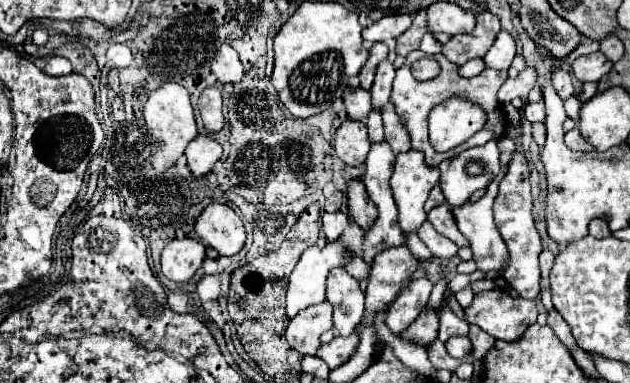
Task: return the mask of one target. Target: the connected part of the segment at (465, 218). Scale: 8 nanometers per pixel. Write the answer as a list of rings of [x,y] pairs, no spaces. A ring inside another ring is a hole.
[[[507,136],[501,138],[499,140],[499,149],[501,152],[501,170],[497,177],[491,181],[491,185],[487,187],[487,193],[485,193],[481,199],[477,199],[477,201],[467,201],[467,203],[463,203],[461,207],[453,207],[453,205],[451,205],[451,211],[453,211],[453,215],[455,215],[455,223],[457,223],[459,231],[471,241],[473,261],[477,263],[477,269],[481,269],[481,271],[485,271],[485,273],[487,273],[487,271],[499,271],[499,273],[501,273],[503,263],[505,263],[505,259],[507,259],[505,243],[503,243],[503,239],[501,239],[501,235],[499,235],[499,231],[497,231],[497,227],[495,227],[495,223],[493,223],[493,201],[495,201],[497,197],[499,184],[507,173],[511,155],[515,149],[514,141]]]

